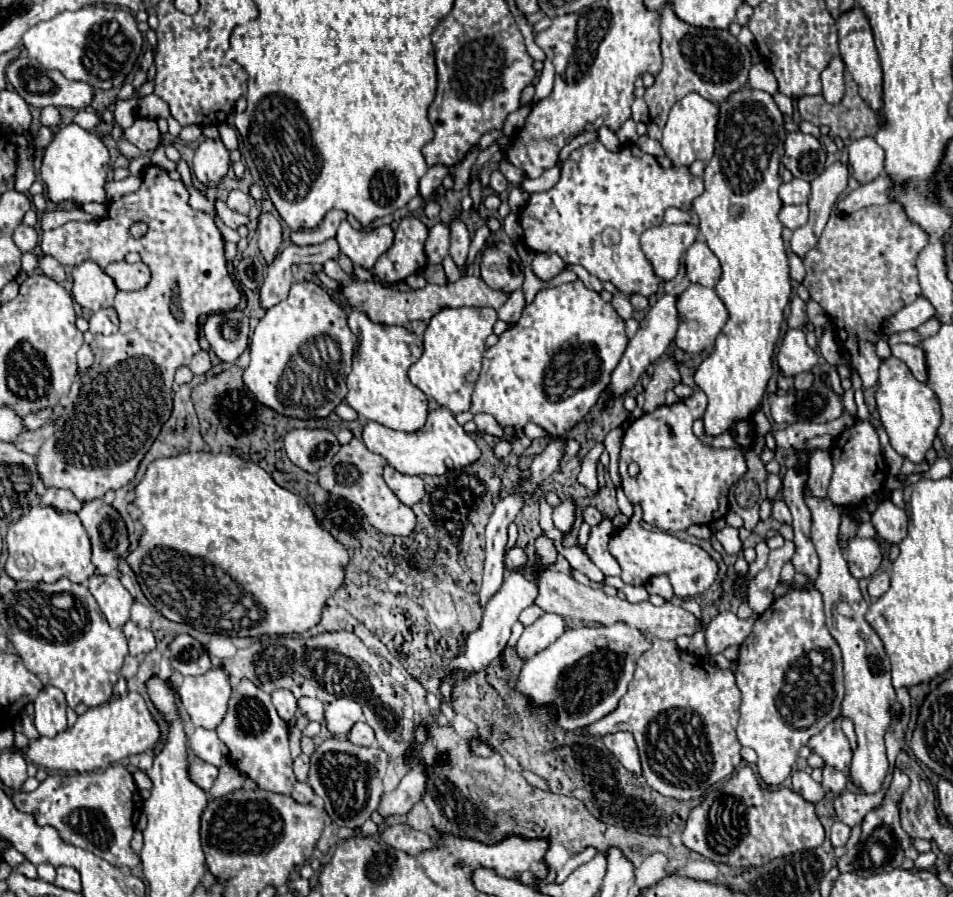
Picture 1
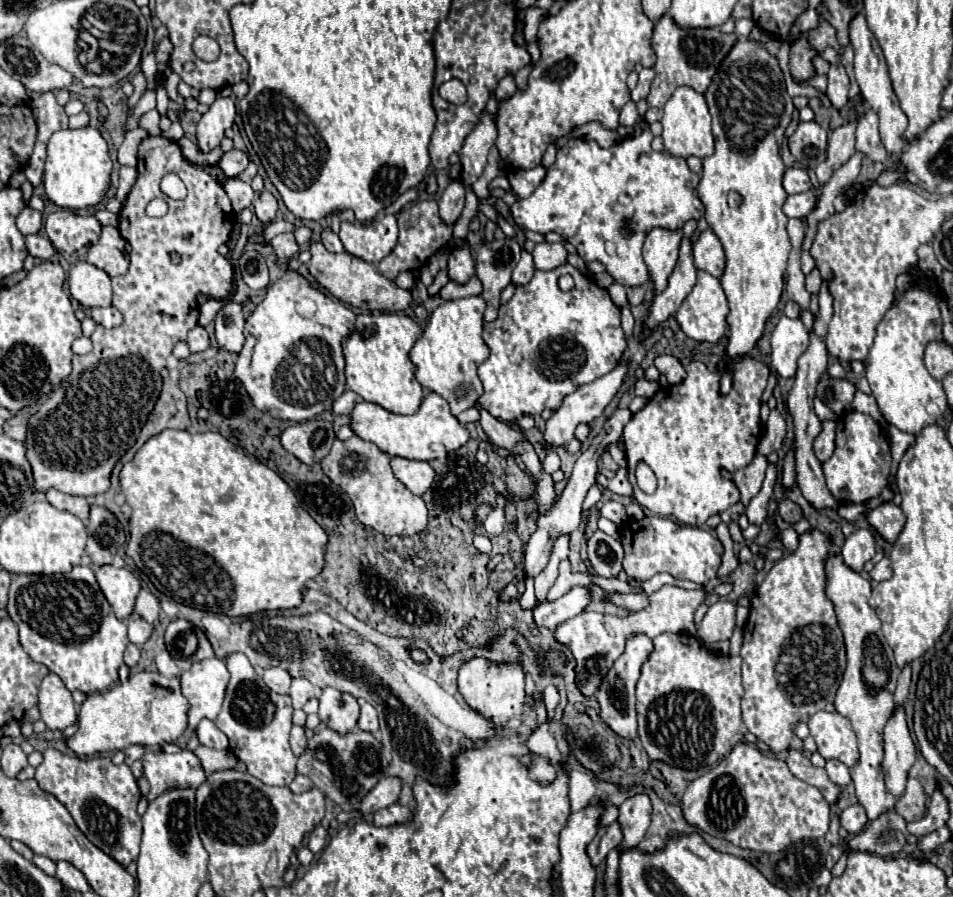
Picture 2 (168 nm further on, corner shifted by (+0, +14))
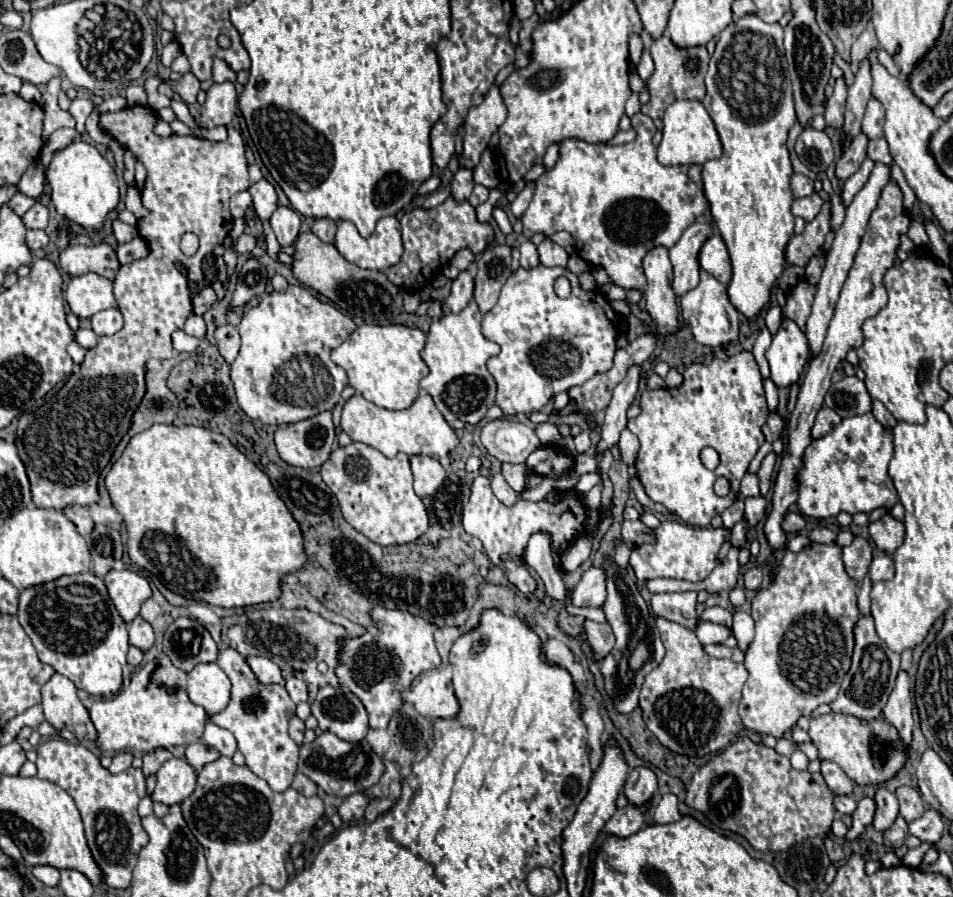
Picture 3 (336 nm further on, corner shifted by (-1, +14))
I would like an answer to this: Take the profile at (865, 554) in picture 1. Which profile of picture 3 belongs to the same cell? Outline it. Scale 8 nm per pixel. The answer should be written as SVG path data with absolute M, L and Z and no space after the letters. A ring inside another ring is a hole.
M855 538L853 544L843 548L843 564L845 570L849 574L851 580L861 582L867 572L869 572L869 564L871 564L871 546L865 538Z

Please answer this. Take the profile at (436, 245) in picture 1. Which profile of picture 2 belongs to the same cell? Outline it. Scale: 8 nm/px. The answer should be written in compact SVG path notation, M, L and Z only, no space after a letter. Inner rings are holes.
M452 182L440 202L438 202L438 214L440 214L440 220L444 224L454 224L460 214L462 214L462 208L464 208L464 186L460 182Z

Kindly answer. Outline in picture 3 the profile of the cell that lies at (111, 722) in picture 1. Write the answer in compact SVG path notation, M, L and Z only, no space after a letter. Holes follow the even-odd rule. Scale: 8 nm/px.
M159 654L155 660L143 664L133 676L131 684L123 688L113 698L99 698L91 706L91 720L97 728L97 746L105 752L153 752L157 748L173 748L173 746L187 746L191 742L199 742L207 724L207 712L193 704L185 690L187 674L173 666L173 662Z

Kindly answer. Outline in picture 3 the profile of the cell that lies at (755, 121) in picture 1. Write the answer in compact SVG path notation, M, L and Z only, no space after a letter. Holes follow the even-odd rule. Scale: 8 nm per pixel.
M747 14L731 22L717 40L715 52L709 60L709 72L705 76L707 94L703 106L709 112L723 144L723 156L717 160L707 160L703 164L703 184L705 196L719 228L733 264L733 278L727 286L731 304L747 318L755 318L759 310L769 302L771 288L785 268L785 244L793 236L795 216L791 214L793 192L789 180L793 176L793 166L789 160L789 150L785 146L787 134L795 124L793 94L789 84L789 72L785 72L785 48L783 48L783 28L781 24L765 24L759 16Z

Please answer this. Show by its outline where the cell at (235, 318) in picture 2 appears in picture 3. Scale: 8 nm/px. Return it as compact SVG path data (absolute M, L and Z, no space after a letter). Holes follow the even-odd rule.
M223 324L215 330L215 344L225 358L227 364L231 364L239 354L239 332L231 324Z

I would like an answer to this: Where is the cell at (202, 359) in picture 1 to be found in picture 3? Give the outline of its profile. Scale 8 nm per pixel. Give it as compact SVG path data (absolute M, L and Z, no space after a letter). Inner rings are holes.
M191 314L189 316L189 320L185 322L185 328L183 328L187 334L191 334L191 336L197 336L197 338L203 338L205 336L205 322L203 322L203 318L201 316L195 316L195 314Z

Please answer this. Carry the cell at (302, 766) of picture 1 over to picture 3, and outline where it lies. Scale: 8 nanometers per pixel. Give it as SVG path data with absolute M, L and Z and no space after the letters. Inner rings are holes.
M293 716L293 718L289 720L289 736L291 736L297 744L301 744L301 742L303 742L303 732L305 732L303 720L299 720L297 716Z

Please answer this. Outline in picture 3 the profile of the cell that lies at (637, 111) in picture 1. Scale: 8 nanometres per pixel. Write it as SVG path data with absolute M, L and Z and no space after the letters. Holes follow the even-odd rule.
M643 50L641 60L639 60L639 64L637 64L637 72L639 72L639 76L641 76L643 80L647 80L647 78L653 74L653 60L651 60L649 50Z

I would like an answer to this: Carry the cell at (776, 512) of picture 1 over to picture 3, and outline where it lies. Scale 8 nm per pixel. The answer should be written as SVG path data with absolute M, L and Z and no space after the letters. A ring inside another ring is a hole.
M787 514L783 518L783 530L789 532L789 534L797 534L805 528L805 520L801 514Z

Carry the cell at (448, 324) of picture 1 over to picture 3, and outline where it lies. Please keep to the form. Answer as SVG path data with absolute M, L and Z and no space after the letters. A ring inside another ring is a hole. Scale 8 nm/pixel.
M469 302L459 314L449 312L443 318L431 322L427 344L421 352L425 364L429 366L429 376L421 380L421 388L433 396L437 410L449 424L453 420L463 420L465 424L475 426L495 404L497 384L487 370L487 360L497 356L497 352L499 346L481 334L481 312L475 302Z

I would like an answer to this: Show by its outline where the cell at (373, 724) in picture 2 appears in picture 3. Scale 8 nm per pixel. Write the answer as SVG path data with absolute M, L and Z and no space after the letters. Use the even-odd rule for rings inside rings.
M373 606L371 610L377 634L365 632L357 638L341 640L339 666L335 668L337 678L363 702L369 712L371 728L387 728L395 712L401 710L403 692L409 690L411 682L425 670L437 668L441 658L437 654L433 632L435 624L421 616L413 616L405 610L387 610L383 606ZM395 684L395 690L393 690Z

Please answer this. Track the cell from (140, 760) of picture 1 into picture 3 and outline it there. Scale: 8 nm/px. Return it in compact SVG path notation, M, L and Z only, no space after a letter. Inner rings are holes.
M120 752L112 760L108 770L111 774L118 774L125 771L125 768L129 768L132 765L133 756L128 752Z

